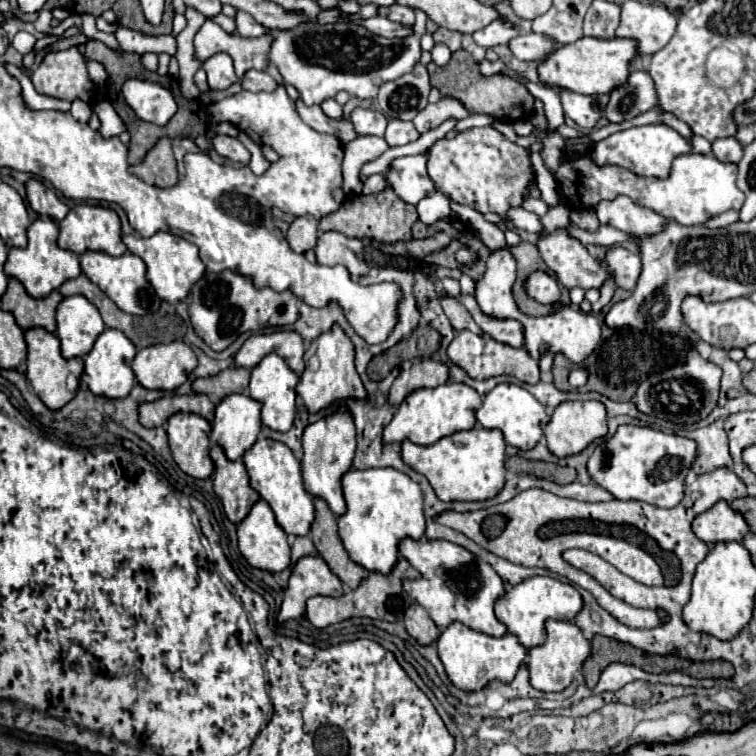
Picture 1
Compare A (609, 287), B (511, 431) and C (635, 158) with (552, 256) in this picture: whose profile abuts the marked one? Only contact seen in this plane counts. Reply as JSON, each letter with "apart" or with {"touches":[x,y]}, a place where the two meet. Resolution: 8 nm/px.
{"A":{"touches":[604,280]},"B":"apart","C":"apart"}

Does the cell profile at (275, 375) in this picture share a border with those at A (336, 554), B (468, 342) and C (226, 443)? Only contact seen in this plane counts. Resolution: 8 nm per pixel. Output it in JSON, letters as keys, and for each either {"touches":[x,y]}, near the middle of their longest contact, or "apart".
{"A":"apart","B":"apart","C":{"touches":[257,402]}}

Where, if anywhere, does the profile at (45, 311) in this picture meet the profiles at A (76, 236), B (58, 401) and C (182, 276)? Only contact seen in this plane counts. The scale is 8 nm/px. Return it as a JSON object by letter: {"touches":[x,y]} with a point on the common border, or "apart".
{"A":"apart","B":{"touches":[40,327]},"C":"apart"}

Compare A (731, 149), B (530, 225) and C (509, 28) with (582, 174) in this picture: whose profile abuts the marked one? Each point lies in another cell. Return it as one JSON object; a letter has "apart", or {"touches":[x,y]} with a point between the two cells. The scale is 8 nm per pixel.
{"A":{"touches":[723,160]},"B":"apart","C":"apart"}

